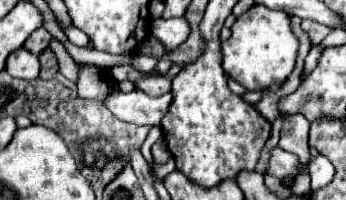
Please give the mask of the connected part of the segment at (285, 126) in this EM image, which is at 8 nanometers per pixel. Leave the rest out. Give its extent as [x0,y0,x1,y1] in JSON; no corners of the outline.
[280,115,310,171]

